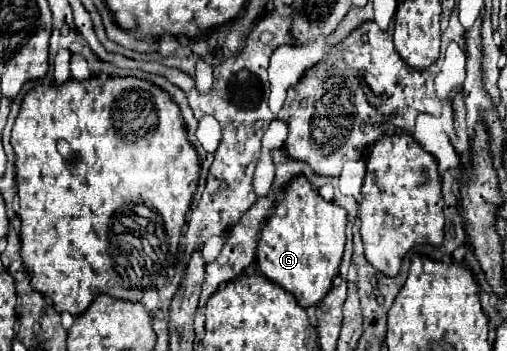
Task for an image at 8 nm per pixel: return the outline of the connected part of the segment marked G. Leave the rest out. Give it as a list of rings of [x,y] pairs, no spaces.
[[[301,174],[293,178],[283,192],[283,200],[275,204],[273,214],[261,230],[257,244],[257,264],[263,276],[291,292],[299,306],[307,308],[325,298],[333,278],[339,274],[339,262],[345,248],[347,212],[317,194],[317,190]]]

